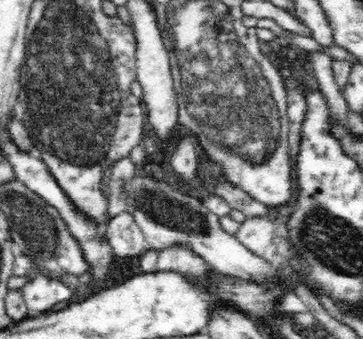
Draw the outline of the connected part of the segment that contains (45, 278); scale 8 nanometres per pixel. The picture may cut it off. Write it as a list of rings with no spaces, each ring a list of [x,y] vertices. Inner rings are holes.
[[[43,274],[31,278],[29,283],[23,285],[21,292],[27,305],[28,316],[51,312],[51,309],[61,309],[74,295],[71,287],[67,287],[58,279],[50,279],[50,275]]]

